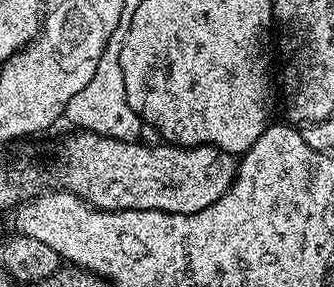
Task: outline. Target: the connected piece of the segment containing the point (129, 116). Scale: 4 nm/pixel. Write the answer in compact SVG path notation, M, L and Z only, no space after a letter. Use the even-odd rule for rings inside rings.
M108 45L105 53L101 53L101 61L97 65L97 73L93 73L93 81L89 81L89 85L85 85L85 89L81 89L77 97L71 98L65 119L75 126L72 128L79 131L92 131L110 139L120 139L130 143L138 140L144 122L125 97L125 77L118 50L114 46Z

